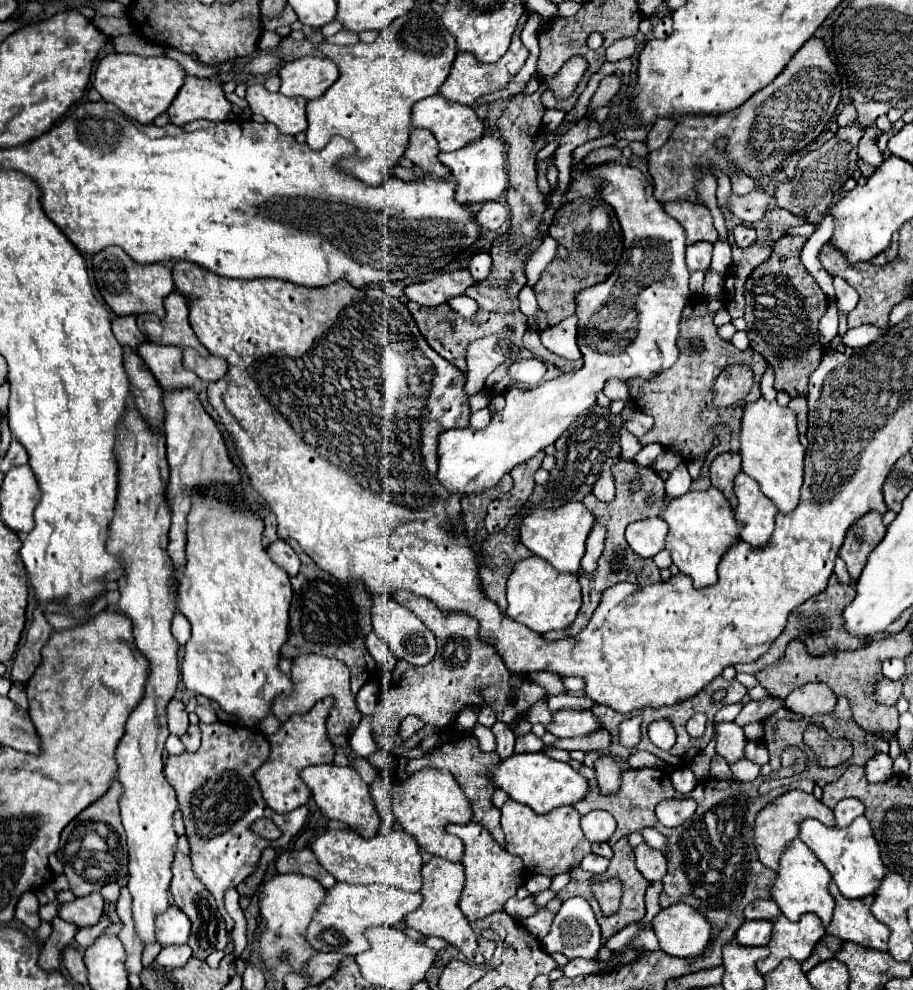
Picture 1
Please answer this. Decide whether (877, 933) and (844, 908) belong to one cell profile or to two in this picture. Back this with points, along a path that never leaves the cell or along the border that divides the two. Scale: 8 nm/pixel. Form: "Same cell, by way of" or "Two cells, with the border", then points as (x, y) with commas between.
Same cell, by way of (873, 933), (859, 918)

